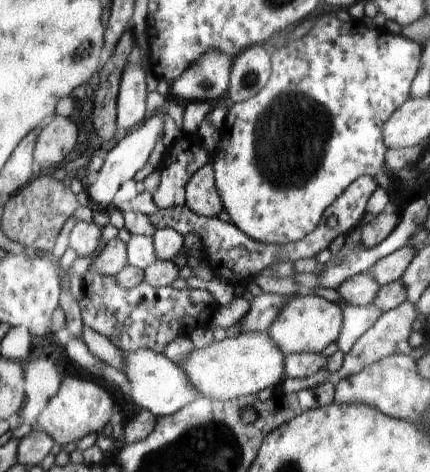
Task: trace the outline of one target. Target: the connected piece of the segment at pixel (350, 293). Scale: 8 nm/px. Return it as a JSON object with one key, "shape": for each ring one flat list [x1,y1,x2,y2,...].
{"shape":[[369,273,356,274,335,289,345,302,343,305,366,307,373,303,379,285]]}

